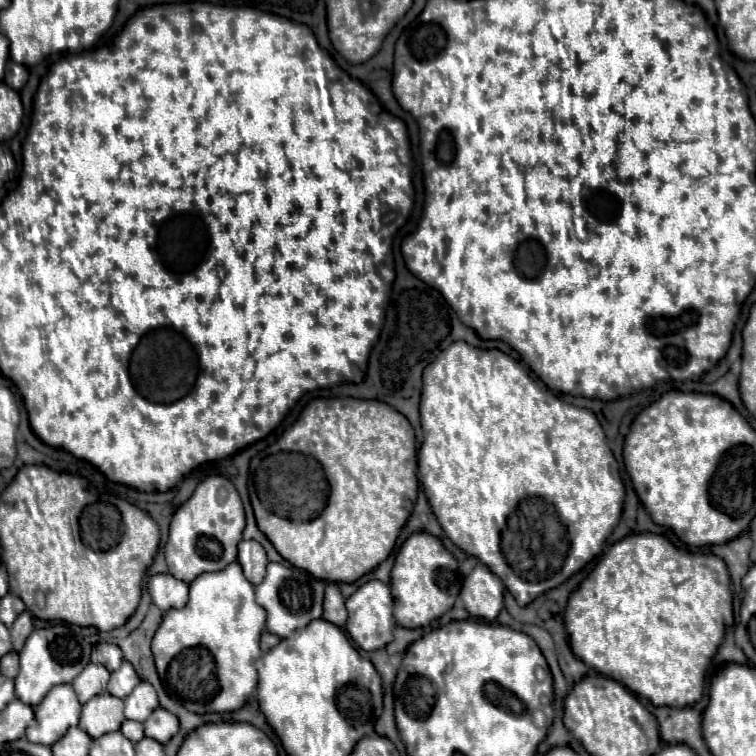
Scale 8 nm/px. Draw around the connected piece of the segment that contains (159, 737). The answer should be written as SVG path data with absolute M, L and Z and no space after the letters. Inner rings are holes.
M164 707L154 709L154 713L144 721L144 731L146 737L156 739L158 743L166 743L168 739L172 739L180 729L180 721L174 713L166 711Z

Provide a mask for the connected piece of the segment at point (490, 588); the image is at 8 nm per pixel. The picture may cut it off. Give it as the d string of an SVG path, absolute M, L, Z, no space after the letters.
M476 565L474 571L464 579L460 597L466 605L466 611L474 617L482 617L486 621L494 621L504 607L504 585L498 581L486 565Z

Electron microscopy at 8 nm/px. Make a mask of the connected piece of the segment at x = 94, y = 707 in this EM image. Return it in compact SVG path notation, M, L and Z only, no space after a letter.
M100 693L82 705L82 715L78 727L90 737L100 737L110 731L118 731L124 721L124 701L110 697L110 693Z

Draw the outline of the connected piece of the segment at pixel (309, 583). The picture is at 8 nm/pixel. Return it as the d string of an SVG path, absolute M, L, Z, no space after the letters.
M268 563L266 577L262 585L256 587L256 601L262 605L268 613L266 617L266 629L278 637L288 637L292 631L306 627L312 619L322 617L322 599L324 599L324 587L326 583L312 577L310 573L296 569L296 567L284 567L280 563Z

